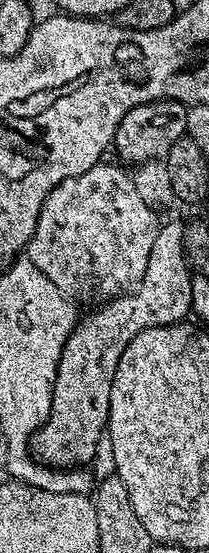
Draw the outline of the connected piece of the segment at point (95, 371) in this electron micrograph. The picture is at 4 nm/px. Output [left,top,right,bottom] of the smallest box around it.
[31,220,192,469]

